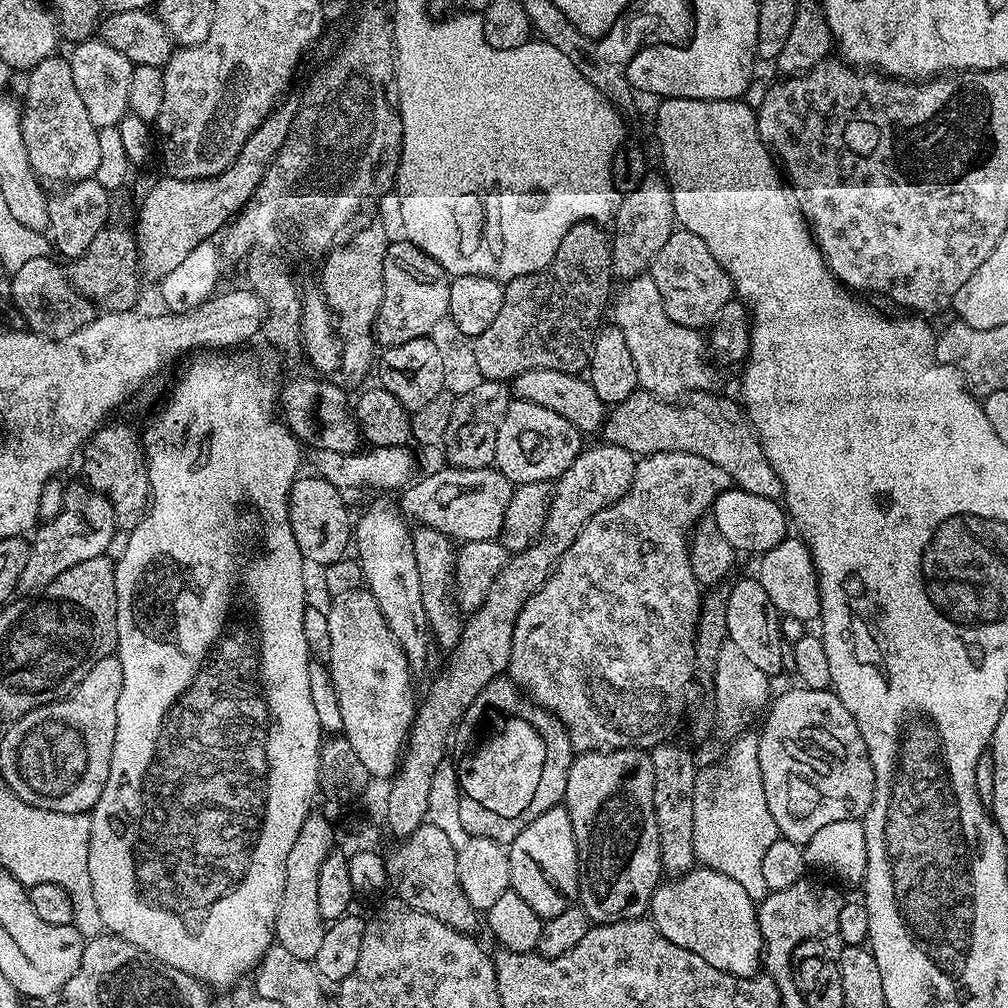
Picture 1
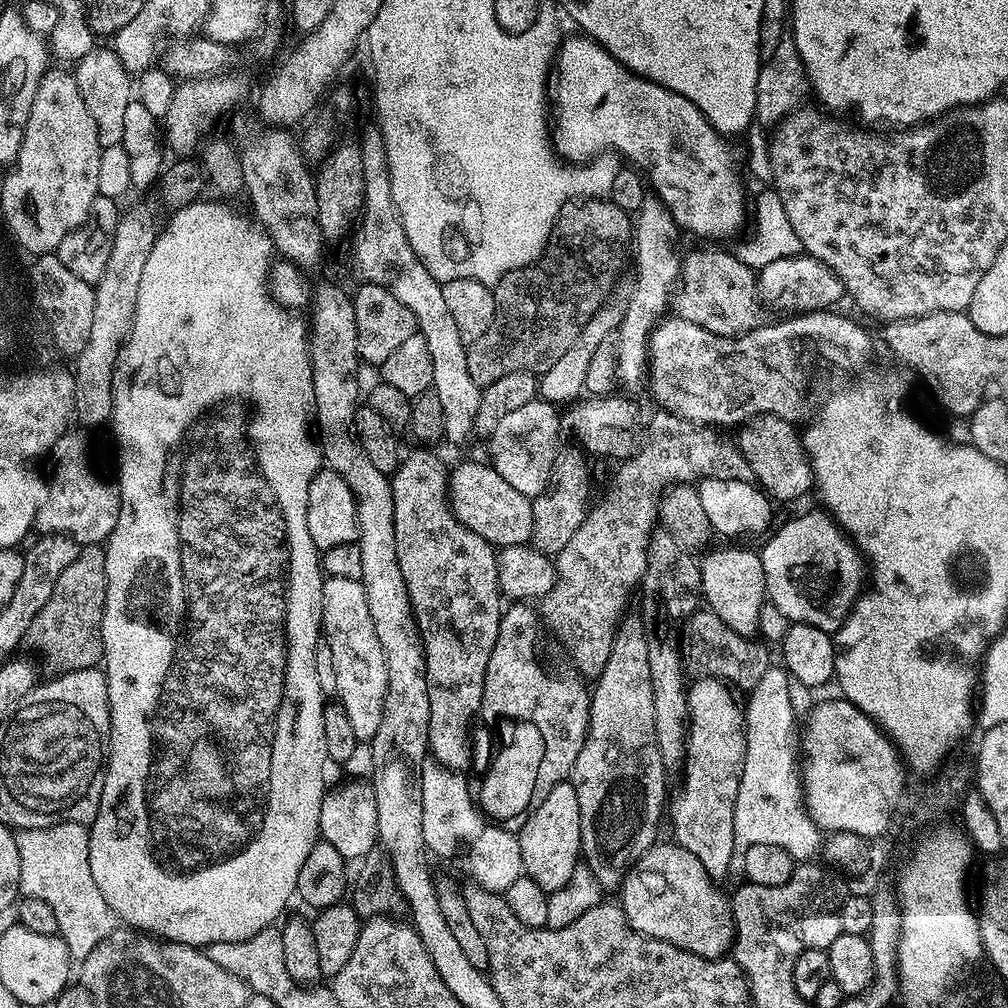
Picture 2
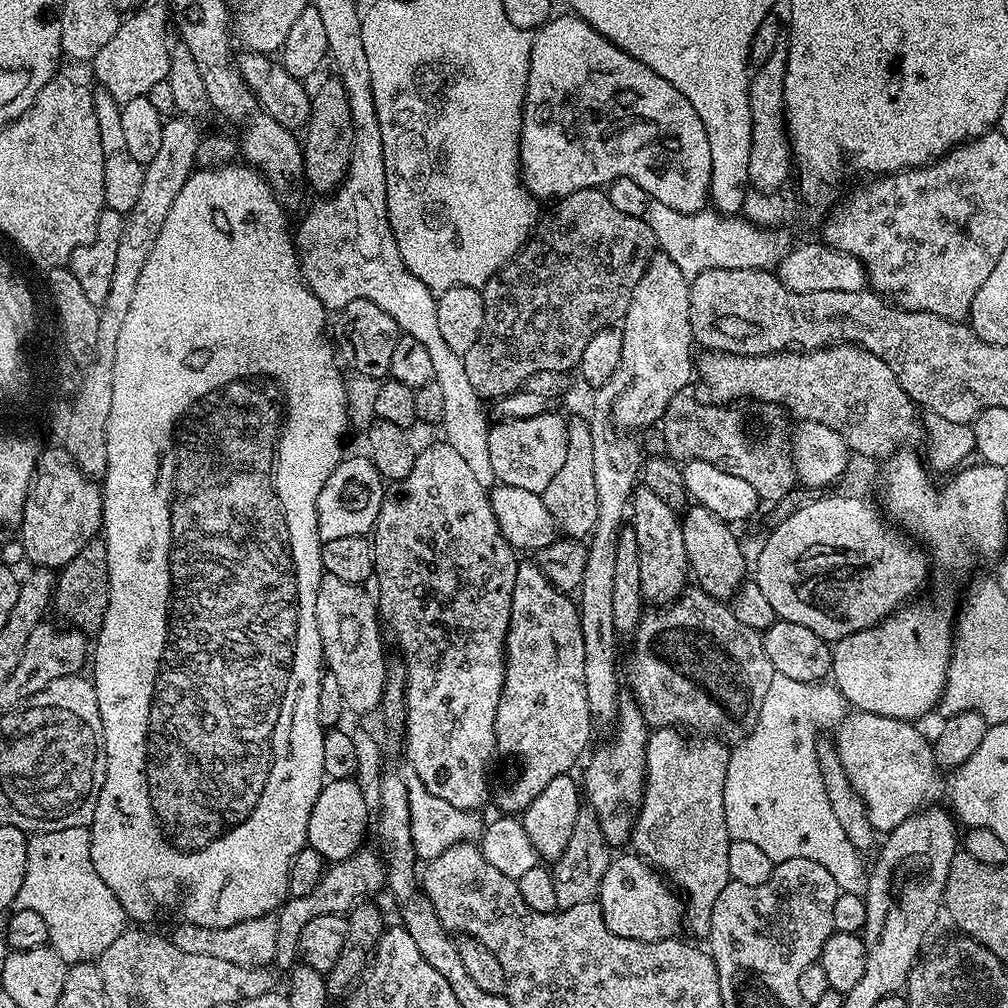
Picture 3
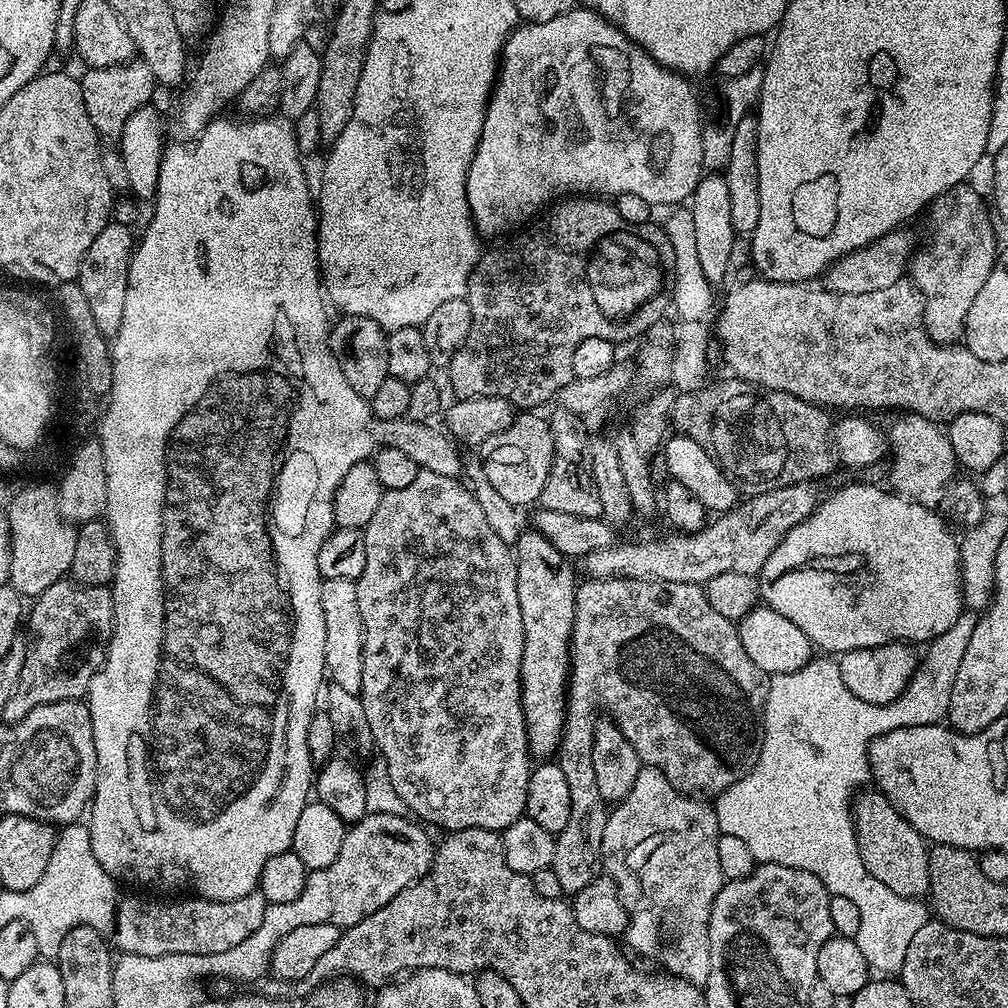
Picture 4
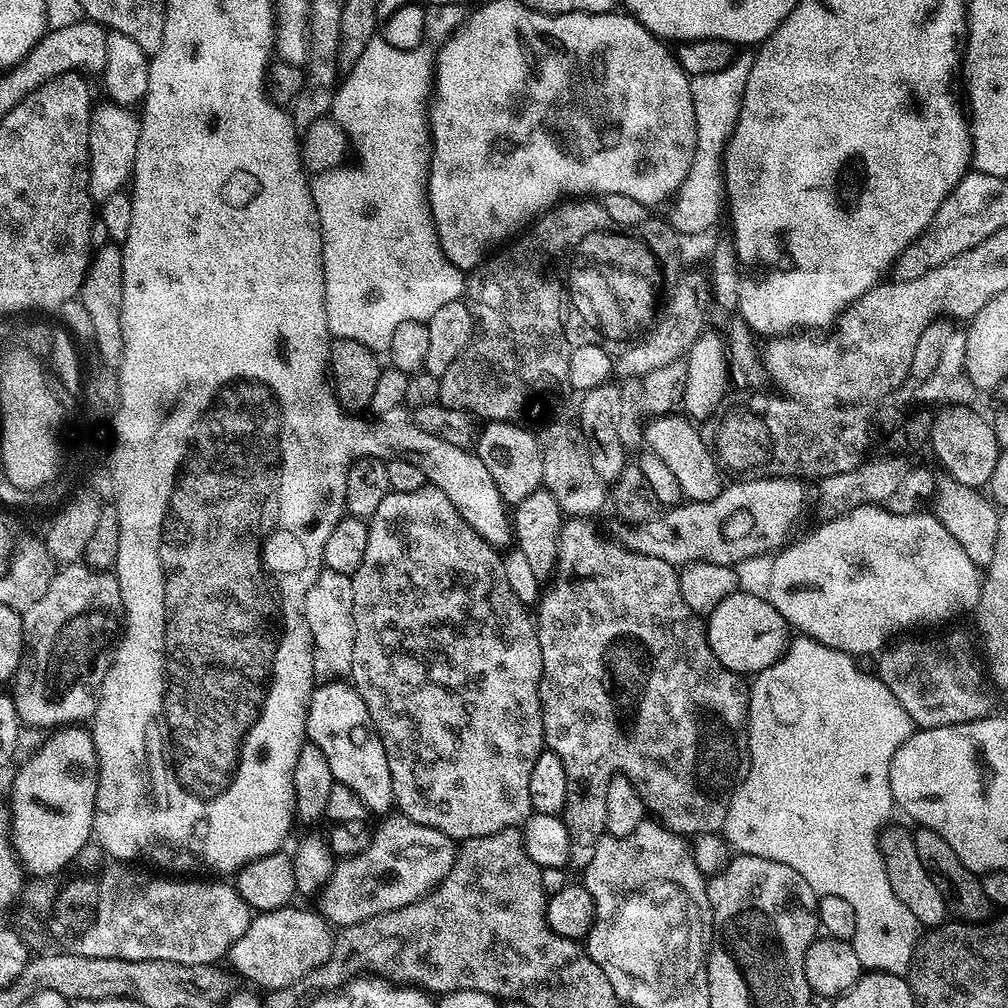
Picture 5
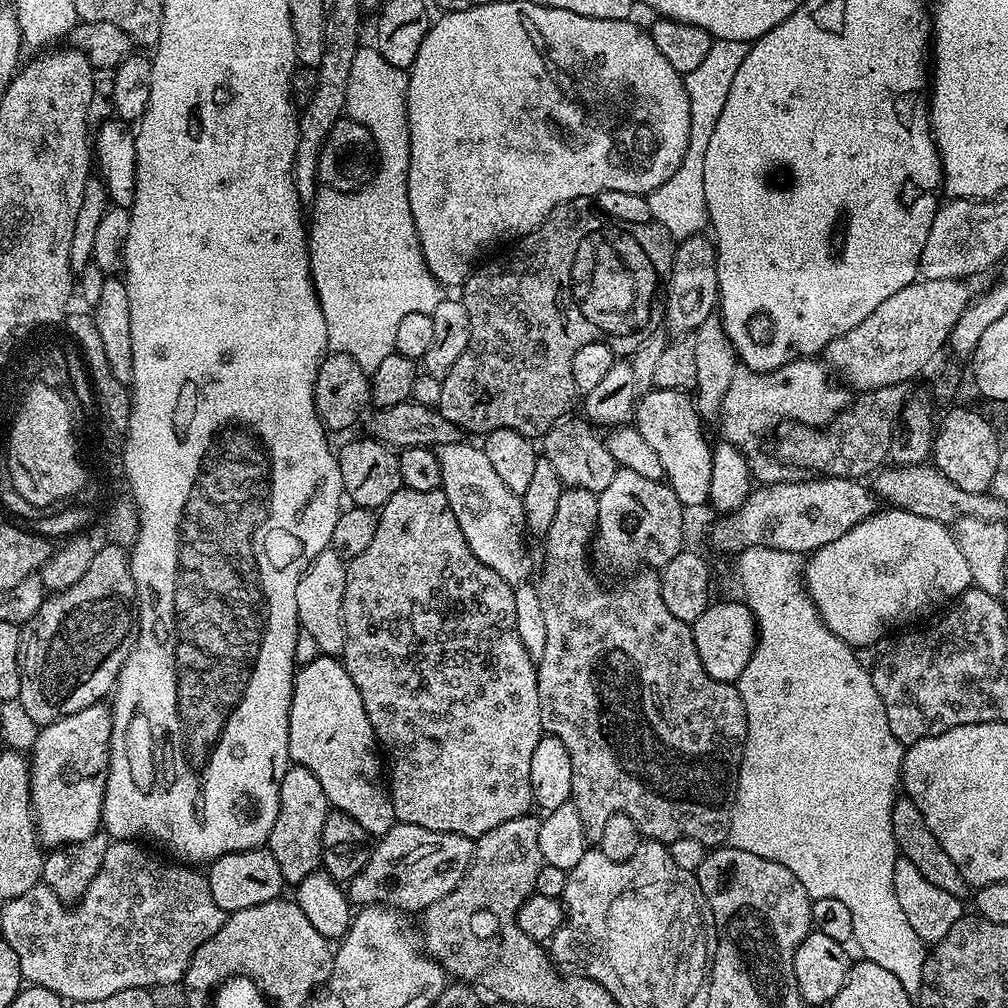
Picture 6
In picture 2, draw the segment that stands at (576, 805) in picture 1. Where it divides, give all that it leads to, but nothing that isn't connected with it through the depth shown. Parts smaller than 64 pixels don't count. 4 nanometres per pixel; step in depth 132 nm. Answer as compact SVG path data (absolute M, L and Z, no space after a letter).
M627 615L617 629L610 658L595 679L596 689L590 692L588 732L584 736L582 750L572 767L570 783L578 794L580 815L580 851L583 863L587 864L601 889L619 889L625 876L637 867L652 845L657 843L656 831L660 828L660 815L665 815L664 763L656 737L654 722L654 690L650 682L650 650L646 642L646 630L639 615Z

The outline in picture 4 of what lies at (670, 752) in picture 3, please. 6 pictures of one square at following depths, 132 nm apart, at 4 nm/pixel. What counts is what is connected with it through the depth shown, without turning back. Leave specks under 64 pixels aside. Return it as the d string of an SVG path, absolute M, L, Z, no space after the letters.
M641 767L638 778L634 778L634 786L630 786L630 794L626 794L626 798L619 801L609 811L608 821L602 830L602 846L600 847L600 859L602 861L603 871L615 882L622 906L628 911L626 937L628 936L629 946L638 955L645 956L648 960L657 960L664 967L661 969L665 973L681 976L683 980L689 980L691 984L697 986L705 984L710 974L710 938L708 937L710 910L714 906L714 898L720 893L720 888L726 883L722 874L722 866L718 866L718 842L722 833L718 826L716 810L711 803L703 804L703 802L708 803L703 799L697 798L695 795L680 792L664 777L659 767Z

